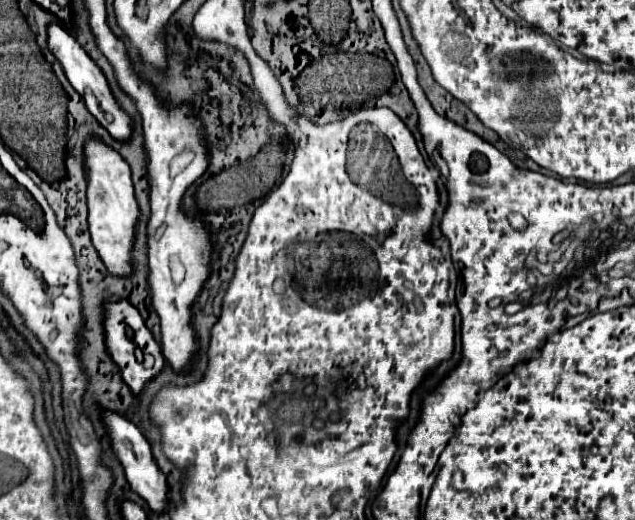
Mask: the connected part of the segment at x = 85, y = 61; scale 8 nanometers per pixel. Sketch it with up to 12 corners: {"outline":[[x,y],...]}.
{"outline":[[61,23],[47,25],[49,51],[91,115],[119,141],[131,119],[107,79]]}

